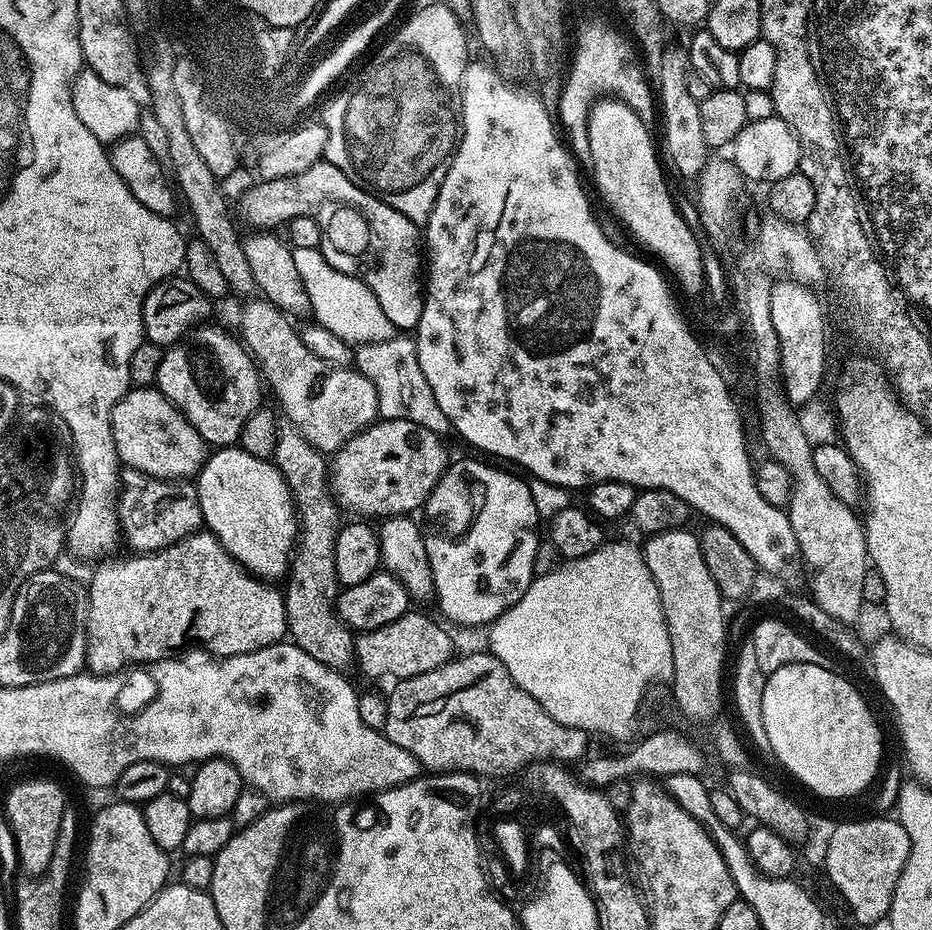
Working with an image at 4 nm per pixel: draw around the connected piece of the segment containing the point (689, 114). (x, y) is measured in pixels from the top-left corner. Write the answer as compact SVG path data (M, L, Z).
M669 47L667 51L665 51L664 57L661 60L661 66L658 71L658 77L660 77L660 88L658 84L658 112L662 117L662 124L664 120L664 148L668 151L668 156L672 159L672 164L677 168L678 171L681 172L684 176L694 176L694 178L699 177L701 173L704 171L704 168L710 163L710 149L708 147L708 143L706 142L706 134L702 134L702 114L700 113L700 101L695 100L694 98L690 98L690 90L688 89L688 78L690 75L690 65L688 63L688 54L687 51L683 47L680 48L672 48Z

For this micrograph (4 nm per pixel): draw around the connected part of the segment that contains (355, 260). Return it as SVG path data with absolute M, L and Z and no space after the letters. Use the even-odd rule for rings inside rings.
M323 158L305 172L287 175L278 180L261 179L239 198L238 205L245 218L258 230L272 230L299 216L314 218L322 230L319 249L330 266L370 286L386 318L390 318L397 330L414 330L424 309L422 232L418 225L386 206L377 196L364 192L338 166Z

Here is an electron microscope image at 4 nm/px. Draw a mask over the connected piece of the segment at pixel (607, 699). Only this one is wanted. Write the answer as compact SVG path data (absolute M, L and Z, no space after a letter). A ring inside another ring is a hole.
M620 540L614 541L613 544L605 542L598 550L594 550L594 554L586 554L577 560L564 560L560 568L554 570L554 574L535 577L532 585L526 590L526 594L522 594L522 598L513 608L507 608L494 621L490 631L492 633L488 636L489 645L487 644L487 647L492 655L499 658L502 666L506 666L506 670L510 670L510 678L514 678L514 682L518 682L518 686L522 686L522 690L526 690L526 694L530 694L530 698L537 700L542 706L542 710L546 710L546 714L550 714L550 718L554 718L566 726L586 730L589 734L596 735L597 732L598 735L609 736L612 740L629 739L628 741L631 741L638 732L637 716L643 692L652 684L668 682L672 679L674 654L670 650L670 634L666 626L666 618L662 614L658 586L654 582L653 575L650 574L649 567L646 566L643 551L637 545L635 547L628 542Z

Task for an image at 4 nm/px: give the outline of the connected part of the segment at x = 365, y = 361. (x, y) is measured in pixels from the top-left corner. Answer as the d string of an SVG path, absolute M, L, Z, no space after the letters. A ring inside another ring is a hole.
M395 336L382 342L357 345L353 351L353 365L358 372L371 378L379 396L378 414L383 419L417 422L441 436L451 429L451 424L435 401L434 390L419 365L413 337Z

